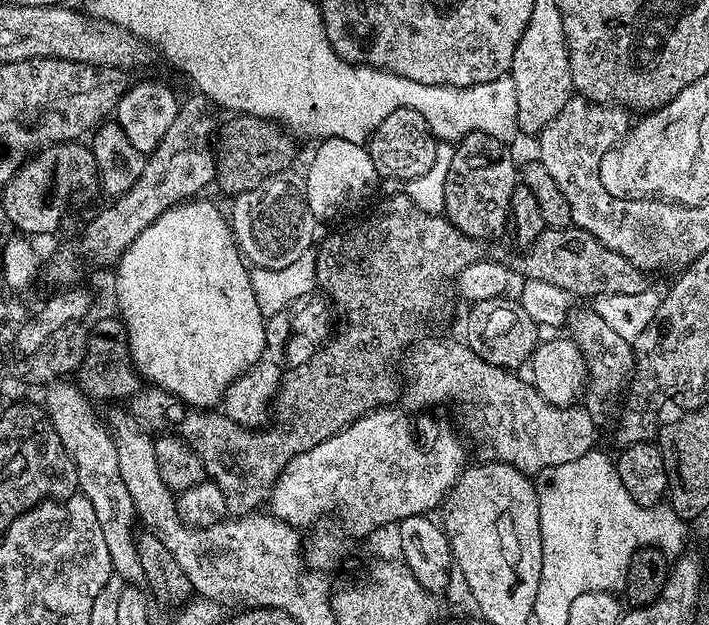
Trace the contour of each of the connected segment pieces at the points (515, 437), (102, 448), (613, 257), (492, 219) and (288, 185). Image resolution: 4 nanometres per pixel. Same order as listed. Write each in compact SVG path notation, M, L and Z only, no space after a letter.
M420 338L415 341L407 349L406 359L402 364L402 376L406 381L406 387L402 392L403 403L408 403L409 409L412 408L428 408L431 404L465 404L470 411L465 414L464 420L468 423L468 432L489 452L489 457L495 458L501 464L509 464L514 466L519 470L519 472L525 474L539 474L546 468L553 468L554 466L562 466L562 462L578 462L578 458L583 456L588 456L591 453L591 448L596 444L596 428L598 428L597 421L590 418L590 414L583 406L569 406L566 408L559 408L557 404L551 404L546 402L546 398L542 398L542 394L538 394L538 390L533 388L531 383L527 379L519 380L517 373L515 371L509 370L507 368L499 368L493 364L488 364L482 358L478 358L478 354L474 354L468 349L465 344L460 343L459 339L451 338L452 340L424 340L425 338Z
M64 378L49 383L45 387L48 389L44 392L42 407L48 413L58 438L62 438L62 446L66 446L78 470L79 491L94 506L94 514L98 514L115 575L125 582L143 581L144 567L142 562L138 562L138 550L134 531L132 532L132 527L137 527L138 517L130 498L130 490L126 490L126 482L122 482L122 474L118 470L116 441L102 420L100 425L99 418L88 409L89 397L75 383L68 383L72 382Z
M545 227L532 244L523 249L520 256L520 276L542 279L568 291L573 297L584 296L596 300L601 296L638 294L649 289L649 277L634 266L622 254L610 250L598 242L588 231L571 228Z
M485 132L466 134L452 148L443 215L462 234L481 242L505 235L508 226L510 194L514 194L518 183L518 164L516 168L508 148L505 141Z
M289 170L274 174L266 178L266 182L254 186L254 190L246 190L231 201L232 234L236 237L240 255L249 265L281 270L309 252L317 239L318 222L308 205L304 176L295 176L294 173L295 171Z

